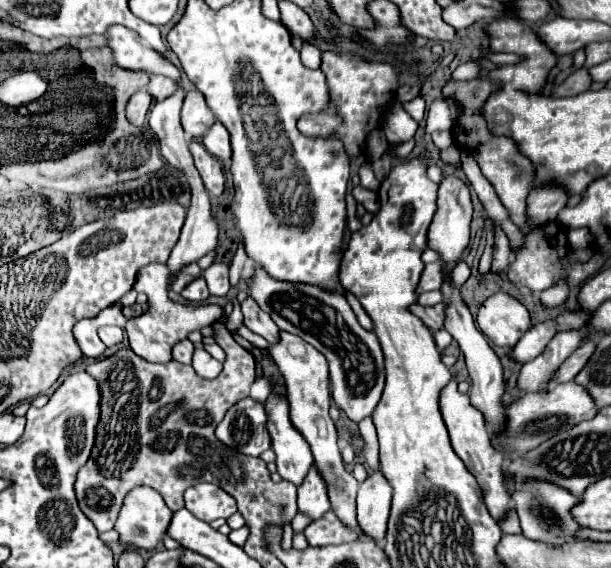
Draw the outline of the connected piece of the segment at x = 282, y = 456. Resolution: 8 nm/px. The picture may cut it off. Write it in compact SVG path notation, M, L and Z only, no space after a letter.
M265 376L269 380L271 392L267 396L267 400L263 402L263 406L267 408L267 430L271 436L271 448L275 452L275 464L277 464L277 472L283 480L293 482L295 486L299 486L303 482L303 478L307 476L311 464L313 464L313 456L309 450L309 444L303 440L303 436L299 436L299 432L293 428L291 420L289 420L289 408L287 408L287 396L275 392L275 380Z

